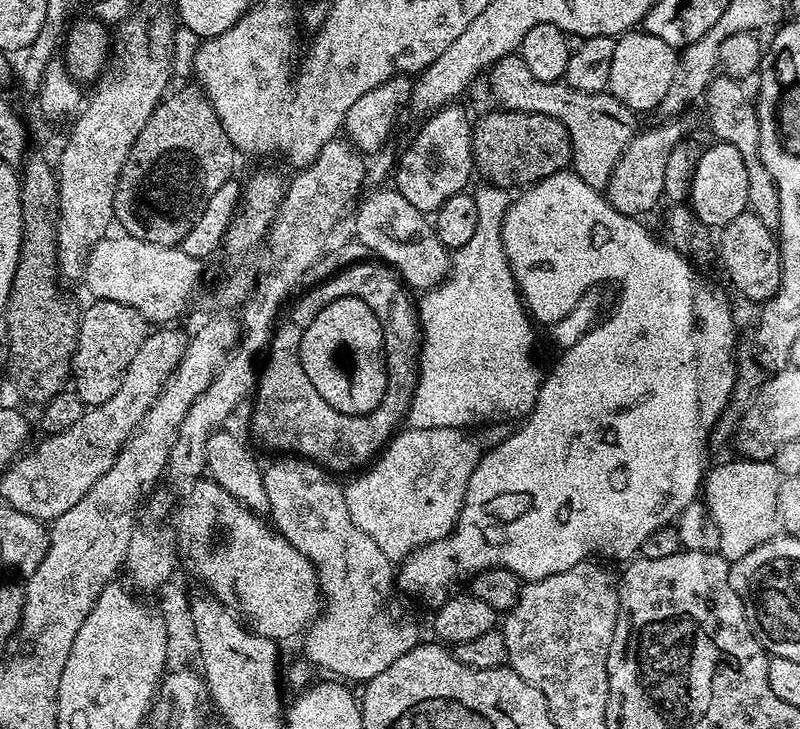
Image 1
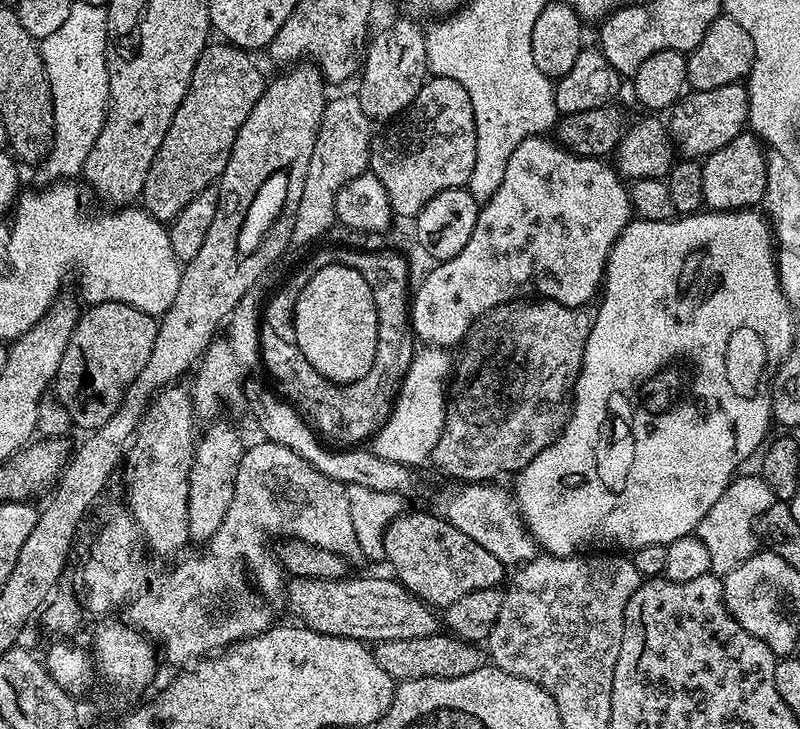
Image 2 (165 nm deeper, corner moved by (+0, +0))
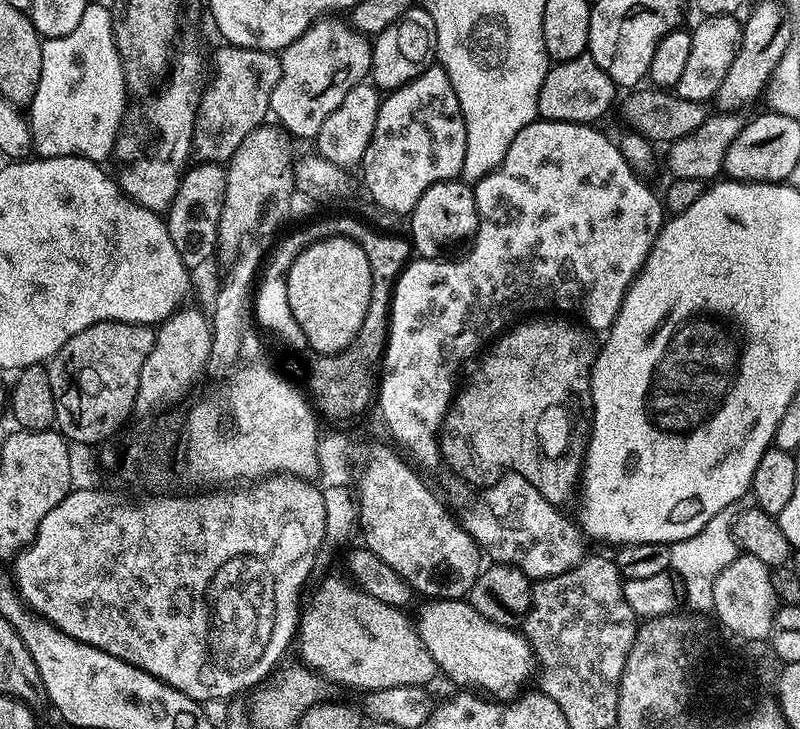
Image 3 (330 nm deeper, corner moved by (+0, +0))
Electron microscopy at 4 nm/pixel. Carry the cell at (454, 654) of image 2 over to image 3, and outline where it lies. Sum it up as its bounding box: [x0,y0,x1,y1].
[299,576,438,693]

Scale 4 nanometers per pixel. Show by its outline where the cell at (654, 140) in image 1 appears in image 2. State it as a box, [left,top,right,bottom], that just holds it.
[670,82,749,158]

